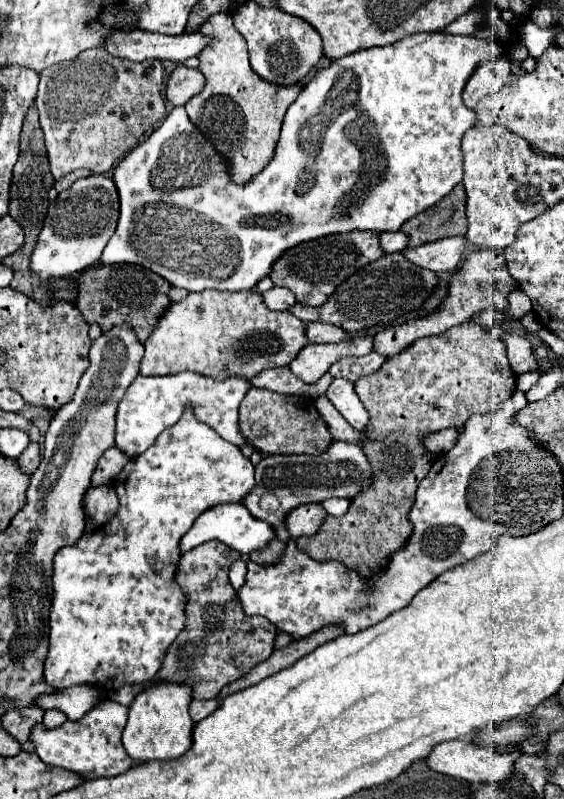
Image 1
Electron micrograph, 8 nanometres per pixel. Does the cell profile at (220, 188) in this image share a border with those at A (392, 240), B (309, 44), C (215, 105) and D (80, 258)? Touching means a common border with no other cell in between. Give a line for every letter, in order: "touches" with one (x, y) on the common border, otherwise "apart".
A: touches (390, 231)
B: touches (309, 76)
C: touches (222, 156)
D: touches (117, 218)

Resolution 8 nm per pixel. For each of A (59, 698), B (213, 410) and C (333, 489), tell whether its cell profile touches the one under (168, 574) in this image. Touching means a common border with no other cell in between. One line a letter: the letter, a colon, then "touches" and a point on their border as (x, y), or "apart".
A: touches (79, 684)
B: touches (199, 421)
C: touches (253, 486)

